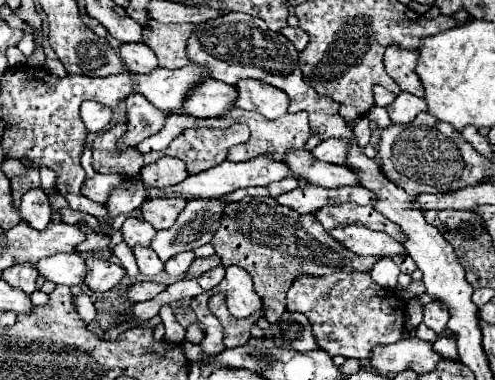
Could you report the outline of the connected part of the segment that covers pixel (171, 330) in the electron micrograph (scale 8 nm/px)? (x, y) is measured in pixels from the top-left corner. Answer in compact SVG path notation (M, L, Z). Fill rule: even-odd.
M162 307L160 309L160 317L162 317L162 323L166 327L166 339L180 343L184 339L186 331L184 331L184 327L180 323L176 323L176 319L172 315L172 309L170 307Z

